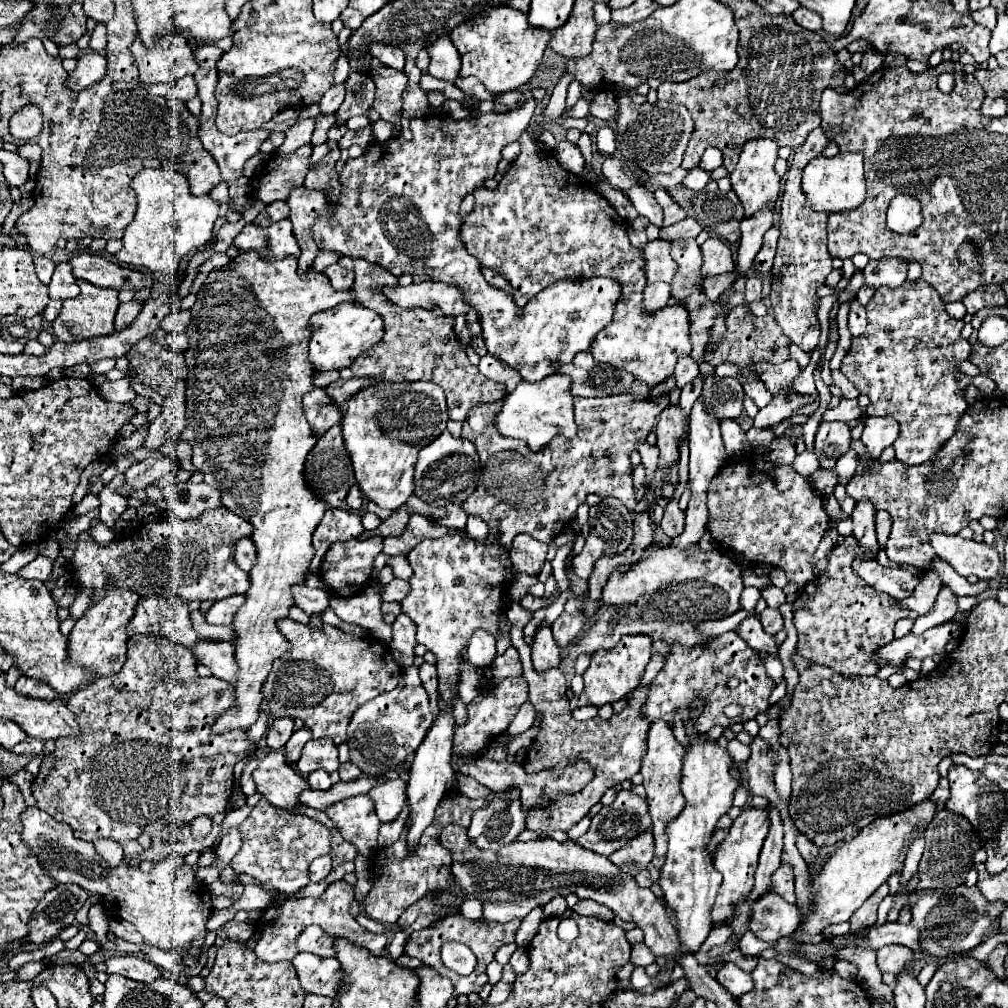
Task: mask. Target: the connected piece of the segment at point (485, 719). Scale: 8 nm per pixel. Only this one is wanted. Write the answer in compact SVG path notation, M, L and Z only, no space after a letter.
M508 677L502 681L492 679L488 685L482 687L482 693L478 693L478 697L466 705L468 717L464 725L454 725L454 747L452 747L452 767L458 771L458 767L466 765L466 763L474 763L476 759L480 759L480 755L484 753L482 749L486 749L496 735L502 735L508 727L508 723L514 719L514 715L518 713L520 705L528 701L528 685L524 677Z

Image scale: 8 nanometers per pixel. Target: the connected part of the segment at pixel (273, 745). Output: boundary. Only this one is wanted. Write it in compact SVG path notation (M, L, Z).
M290 717L274 719L272 725L266 731L266 745L270 749L278 751L278 749L282 749L288 743L292 733L294 733L294 719L290 719Z

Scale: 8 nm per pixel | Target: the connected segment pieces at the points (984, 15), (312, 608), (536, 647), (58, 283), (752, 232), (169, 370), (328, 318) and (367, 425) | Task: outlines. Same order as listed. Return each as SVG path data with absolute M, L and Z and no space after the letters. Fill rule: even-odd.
M986 7L986 9L974 11L974 13L972 13L972 19L974 19L978 25L982 25L982 27L994 29L994 27L996 27L996 9L994 9L994 7Z
M294 585L292 597L294 597L296 605L302 611L306 611L308 615L320 613L328 607L328 593L324 589L310 589L306 585Z
M542 621L536 629L536 635L532 637L532 663L534 669L544 671L550 667L558 667L558 645L552 637L552 629L548 621Z
M66 261L56 267L48 289L50 289L50 299L62 299L64 301L64 299L80 295L80 287L78 287L78 283L72 275L72 269Z
M762 209L754 217L748 217L740 223L742 239L738 243L738 259L734 269L736 277L742 277L750 271L754 257L762 247L762 237L770 227L772 227L772 209Z
M162 329L160 333L146 335L126 355L130 359L130 369L138 371L130 379L136 379L152 387L160 395L166 395L168 389L174 387L176 379L186 379L188 375L182 351L178 353L168 351L164 347L164 337L166 333ZM164 359L166 359L166 365L164 365Z
M344 301L332 309L316 313L310 319L310 363L316 371L332 371L350 367L362 353L366 353L382 337L382 319L352 301Z
M400 381L392 385L370 385L352 395L346 401L340 425L346 451L352 459L356 483L360 485L364 497L368 497L378 507L390 511L404 505L414 489L414 465L418 451L426 447L430 441L434 441L446 429L446 421L448 421L446 397L442 393L442 387L434 385L432 381Z

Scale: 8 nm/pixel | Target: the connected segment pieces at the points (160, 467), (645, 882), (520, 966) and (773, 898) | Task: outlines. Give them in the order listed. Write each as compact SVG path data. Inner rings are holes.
M158 455L158 457L148 457L140 463L134 463L126 473L126 485L118 489L118 493L128 495L134 489L144 489L146 485L158 481L160 477L168 475L174 469L174 463L170 461L168 455Z
M648 865L648 867L642 869L642 873L638 873L634 879L636 879L638 885L642 885L642 887L650 887L658 877L660 877L660 873L658 873L652 865Z
M518 947L510 959L510 965L518 975L524 973L528 969L528 951L524 947Z
M766 893L754 901L754 909L750 909L750 925L748 929L762 941L774 943L782 935L792 935L800 923L800 911L796 905L786 903L776 893Z

